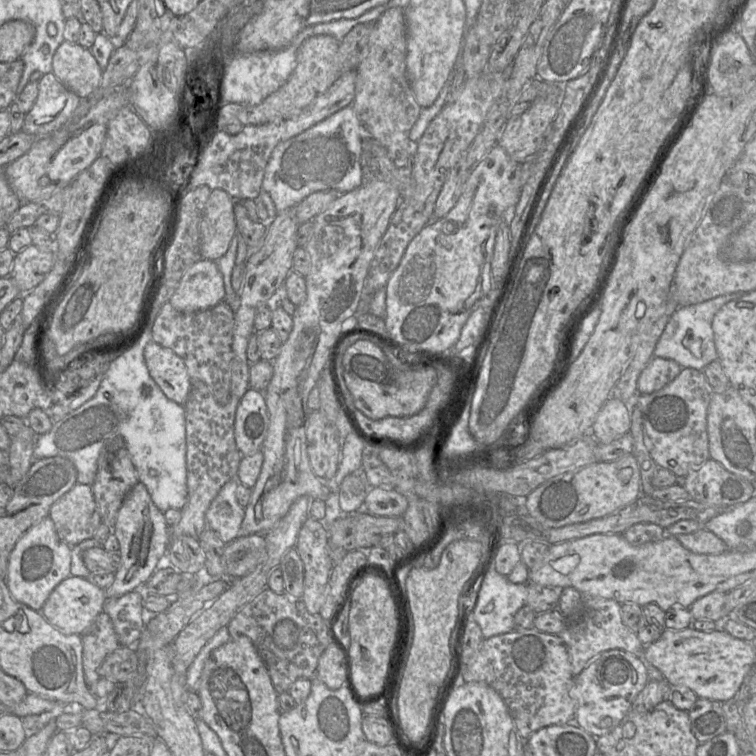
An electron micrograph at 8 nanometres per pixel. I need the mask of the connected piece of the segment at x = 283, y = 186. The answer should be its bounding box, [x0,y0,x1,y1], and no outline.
[261,105,367,212]

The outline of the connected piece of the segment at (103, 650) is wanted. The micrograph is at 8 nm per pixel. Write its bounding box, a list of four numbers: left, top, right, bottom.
[81,612,120,687]

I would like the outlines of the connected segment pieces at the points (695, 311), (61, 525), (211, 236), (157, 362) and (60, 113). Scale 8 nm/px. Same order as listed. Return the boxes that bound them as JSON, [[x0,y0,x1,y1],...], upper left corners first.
[[654,294,743,371],[48,483,102,546],[200,190,237,261],[144,341,191,405],[22,72,81,137]]

